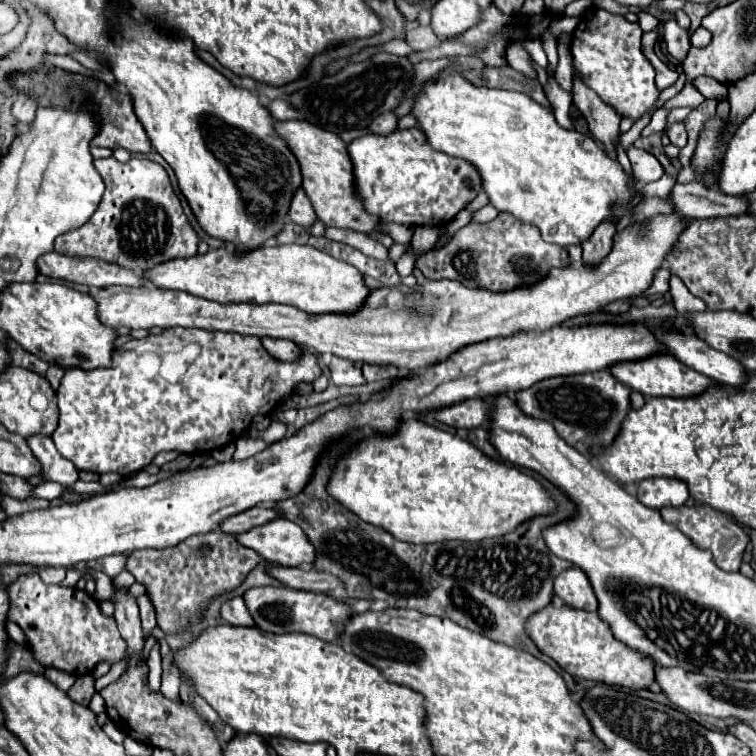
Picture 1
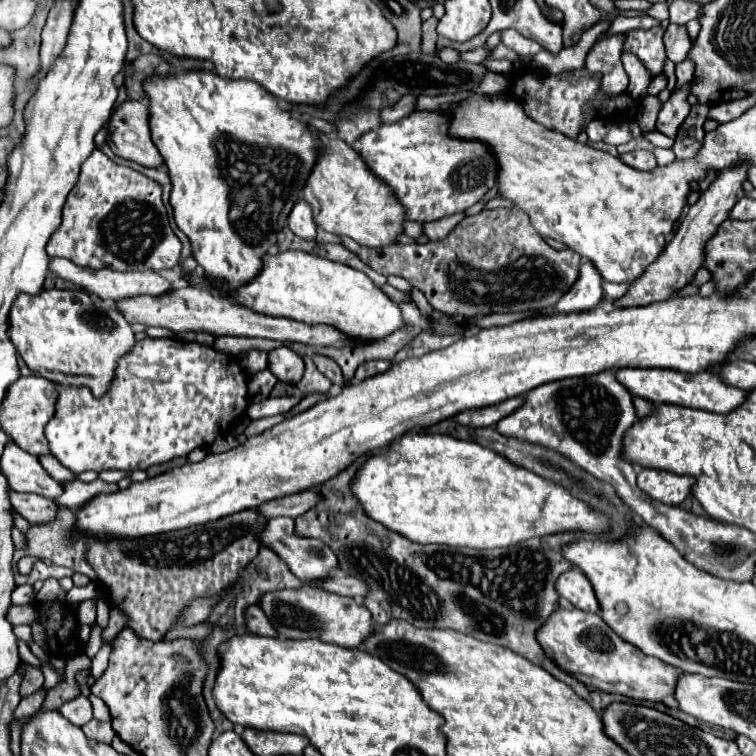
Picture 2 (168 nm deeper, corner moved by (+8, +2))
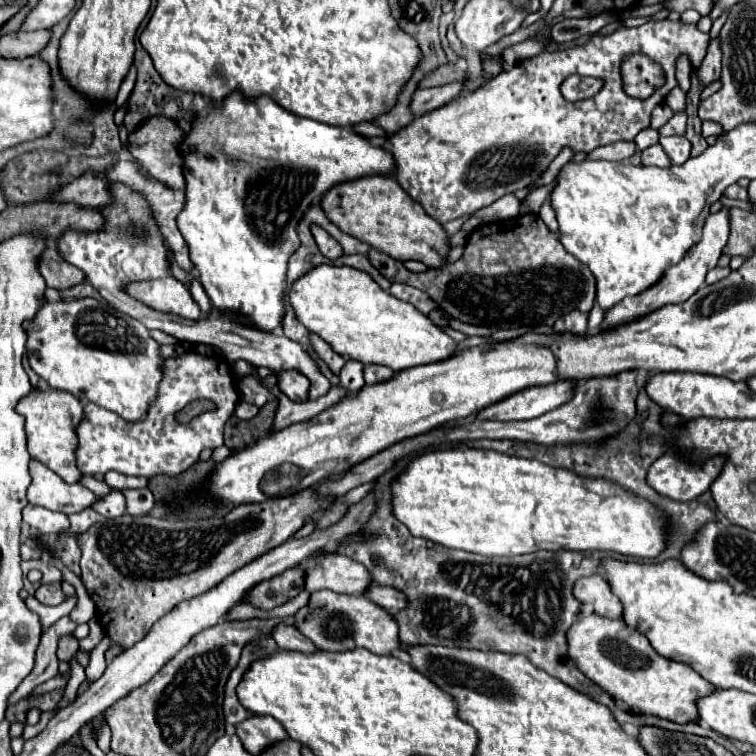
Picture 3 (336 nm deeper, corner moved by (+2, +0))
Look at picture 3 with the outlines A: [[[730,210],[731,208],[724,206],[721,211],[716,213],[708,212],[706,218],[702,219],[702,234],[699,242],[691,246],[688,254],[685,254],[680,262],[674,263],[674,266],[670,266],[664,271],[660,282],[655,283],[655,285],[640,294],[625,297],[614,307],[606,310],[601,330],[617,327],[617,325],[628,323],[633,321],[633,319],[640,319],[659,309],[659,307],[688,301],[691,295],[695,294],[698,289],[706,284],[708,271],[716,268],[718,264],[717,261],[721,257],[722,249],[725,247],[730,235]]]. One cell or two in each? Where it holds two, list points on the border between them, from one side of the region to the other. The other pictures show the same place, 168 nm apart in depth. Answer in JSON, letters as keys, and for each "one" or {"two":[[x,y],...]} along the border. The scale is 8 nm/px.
{"A":"one"}

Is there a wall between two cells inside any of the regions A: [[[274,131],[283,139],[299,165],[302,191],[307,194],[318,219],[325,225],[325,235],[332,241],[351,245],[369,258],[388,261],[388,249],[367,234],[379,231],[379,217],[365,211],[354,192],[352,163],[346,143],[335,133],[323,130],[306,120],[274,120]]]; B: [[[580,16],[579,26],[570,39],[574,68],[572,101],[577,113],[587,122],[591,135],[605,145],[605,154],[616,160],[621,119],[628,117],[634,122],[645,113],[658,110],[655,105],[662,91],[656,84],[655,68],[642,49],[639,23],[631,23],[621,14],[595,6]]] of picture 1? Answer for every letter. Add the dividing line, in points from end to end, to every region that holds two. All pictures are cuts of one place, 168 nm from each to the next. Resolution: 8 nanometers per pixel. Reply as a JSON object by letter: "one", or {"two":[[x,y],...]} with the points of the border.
{"A":{"two":[[325,226],[350,228],[366,234]]},"B":{"two":[[574,74],[598,95],[622,117]]}}

